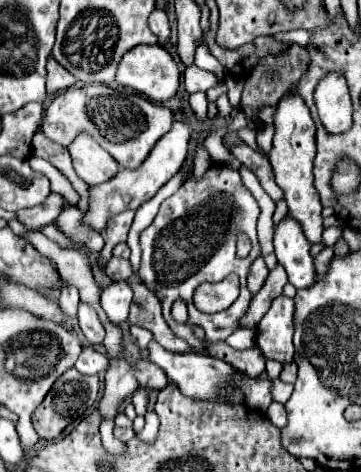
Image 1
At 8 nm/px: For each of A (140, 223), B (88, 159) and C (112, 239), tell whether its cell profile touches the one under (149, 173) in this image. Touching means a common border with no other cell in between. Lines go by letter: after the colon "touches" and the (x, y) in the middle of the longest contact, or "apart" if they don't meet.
A: touches (157, 192)
B: touches (107, 180)
C: touches (116, 215)

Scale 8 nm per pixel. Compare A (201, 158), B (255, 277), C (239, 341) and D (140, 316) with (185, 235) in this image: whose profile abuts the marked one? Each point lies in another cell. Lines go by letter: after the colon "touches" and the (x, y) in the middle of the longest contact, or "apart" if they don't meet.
A: touches (203, 172)
B: touches (247, 274)
C: touches (230, 333)
D: touches (164, 319)

